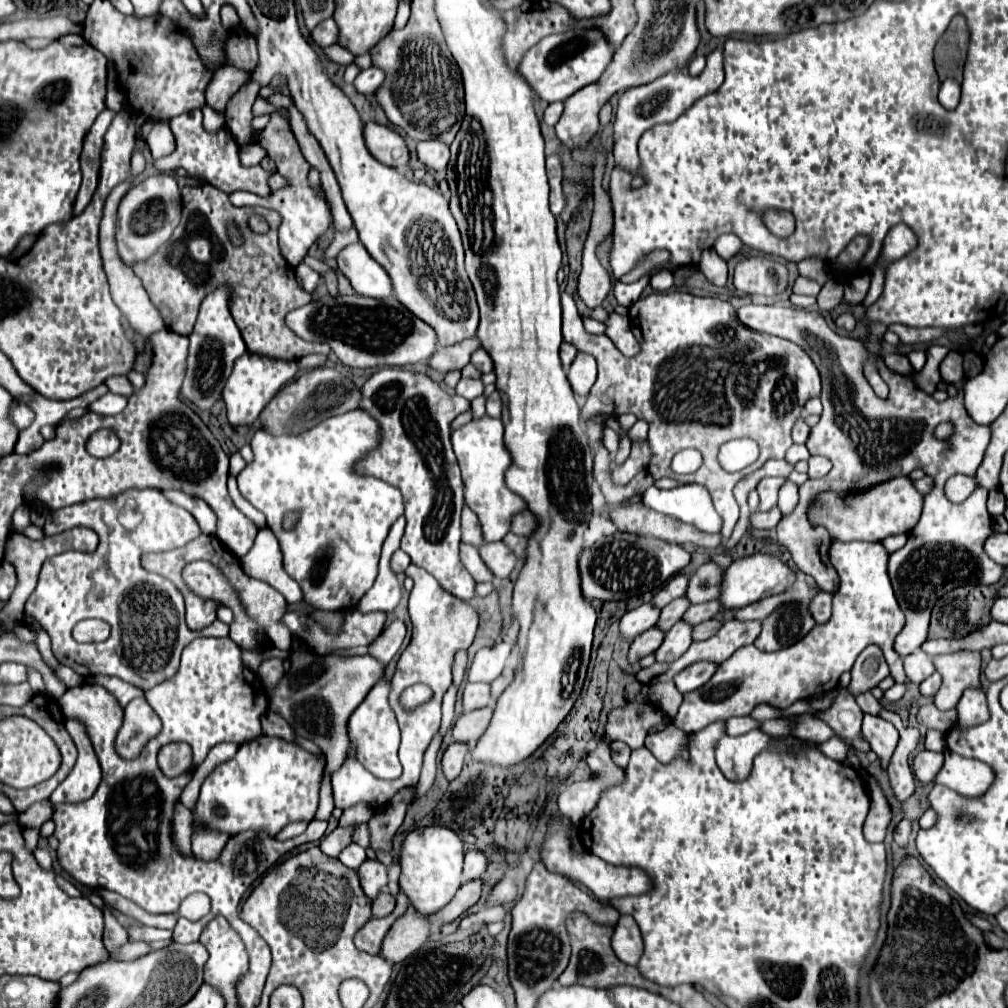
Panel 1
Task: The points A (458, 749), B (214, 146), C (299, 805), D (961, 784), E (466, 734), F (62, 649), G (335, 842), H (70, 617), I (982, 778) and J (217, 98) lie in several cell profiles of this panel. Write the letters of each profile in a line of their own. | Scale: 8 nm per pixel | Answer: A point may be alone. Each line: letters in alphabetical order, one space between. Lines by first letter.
A
B
C
D I
E
F H
G
J

